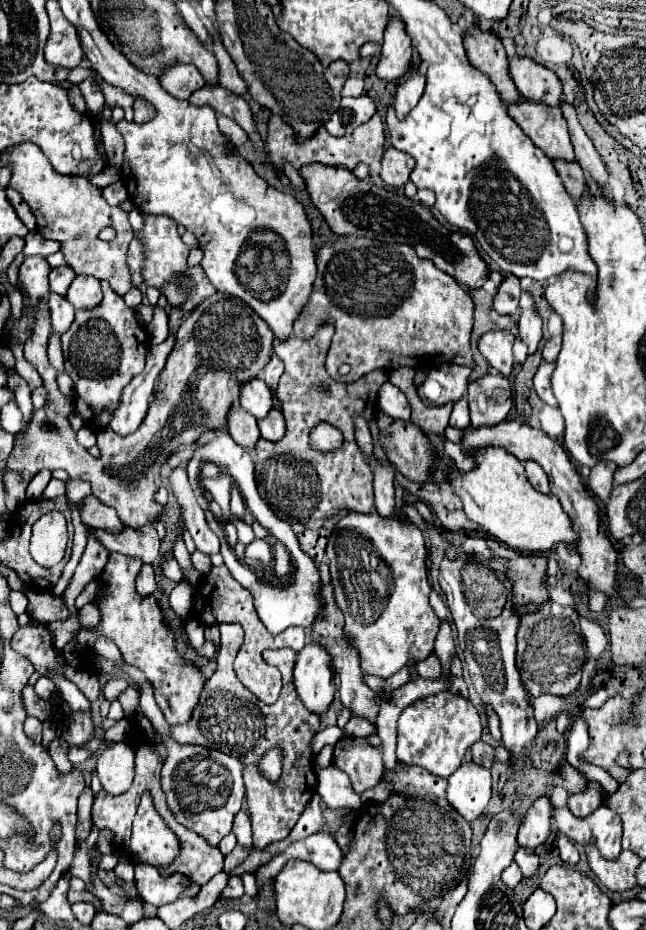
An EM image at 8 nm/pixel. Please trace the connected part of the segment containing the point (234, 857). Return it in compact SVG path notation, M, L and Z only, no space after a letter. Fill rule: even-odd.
M237 845L237 849L233 849L229 855L225 855L225 867L223 867L223 871L229 873L229 871L235 869L247 855L249 855L249 851L241 851L241 847Z

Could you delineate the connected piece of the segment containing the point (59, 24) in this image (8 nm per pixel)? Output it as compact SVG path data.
M47 1L47 13L51 21L49 39L45 45L45 61L53 67L73 69L83 61L83 49L75 25L61 15L57 1Z

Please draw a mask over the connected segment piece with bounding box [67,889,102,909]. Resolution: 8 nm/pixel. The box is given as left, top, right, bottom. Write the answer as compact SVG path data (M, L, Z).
M69 889L67 899L71 905L74 903L89 902L93 904L94 907L97 907L97 909L99 909L99 907L102 905L101 900L98 897L93 896L93 894L85 891L73 891Z

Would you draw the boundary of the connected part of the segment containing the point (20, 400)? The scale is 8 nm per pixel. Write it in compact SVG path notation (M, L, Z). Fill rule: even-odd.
M17 373L9 375L7 379L7 387L13 391L15 399L17 399L17 405L19 409L23 411L23 417L25 417L25 423L31 419L31 413L33 413L33 403L31 403L31 389L27 387L25 379L19 377Z

